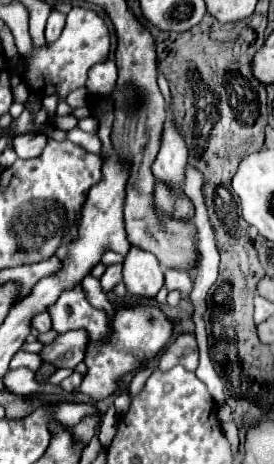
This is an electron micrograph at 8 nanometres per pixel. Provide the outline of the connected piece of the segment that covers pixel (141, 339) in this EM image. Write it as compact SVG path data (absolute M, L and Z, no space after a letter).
M71 287L71 291L59 295L59 299L49 307L53 331L65 333L75 327L83 327L89 333L87 353L85 353L85 365L87 375L77 391L87 393L95 399L105 399L113 395L125 377L129 377L133 371L145 367L151 363L171 341L173 337L173 323L171 319L155 305L125 305L125 303L113 303L113 317L109 317L105 311L99 311L97 307L91 307L87 293L79 287Z

